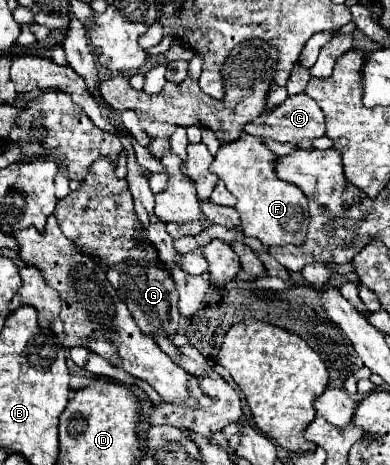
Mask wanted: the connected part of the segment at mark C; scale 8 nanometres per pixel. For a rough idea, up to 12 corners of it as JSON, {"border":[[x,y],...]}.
{"border":[[290,95],[244,131],[282,143],[324,135],[324,113]]}

